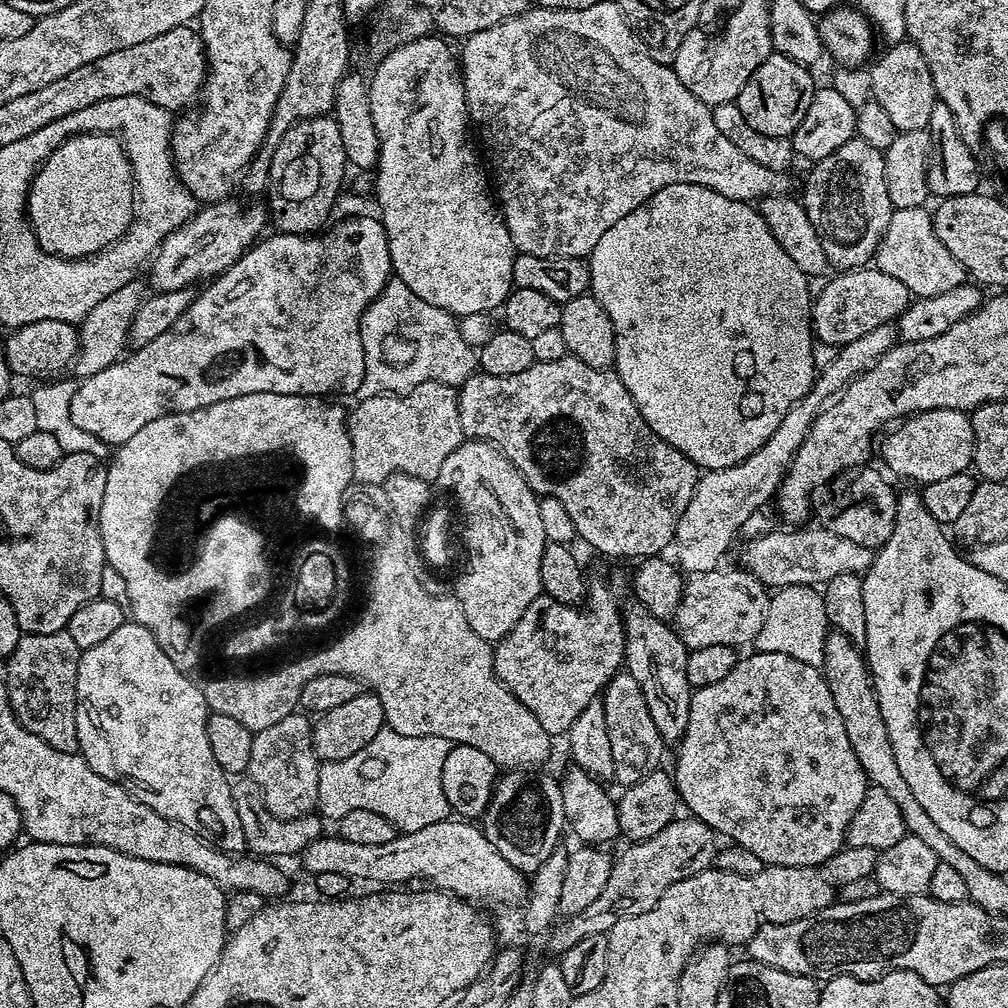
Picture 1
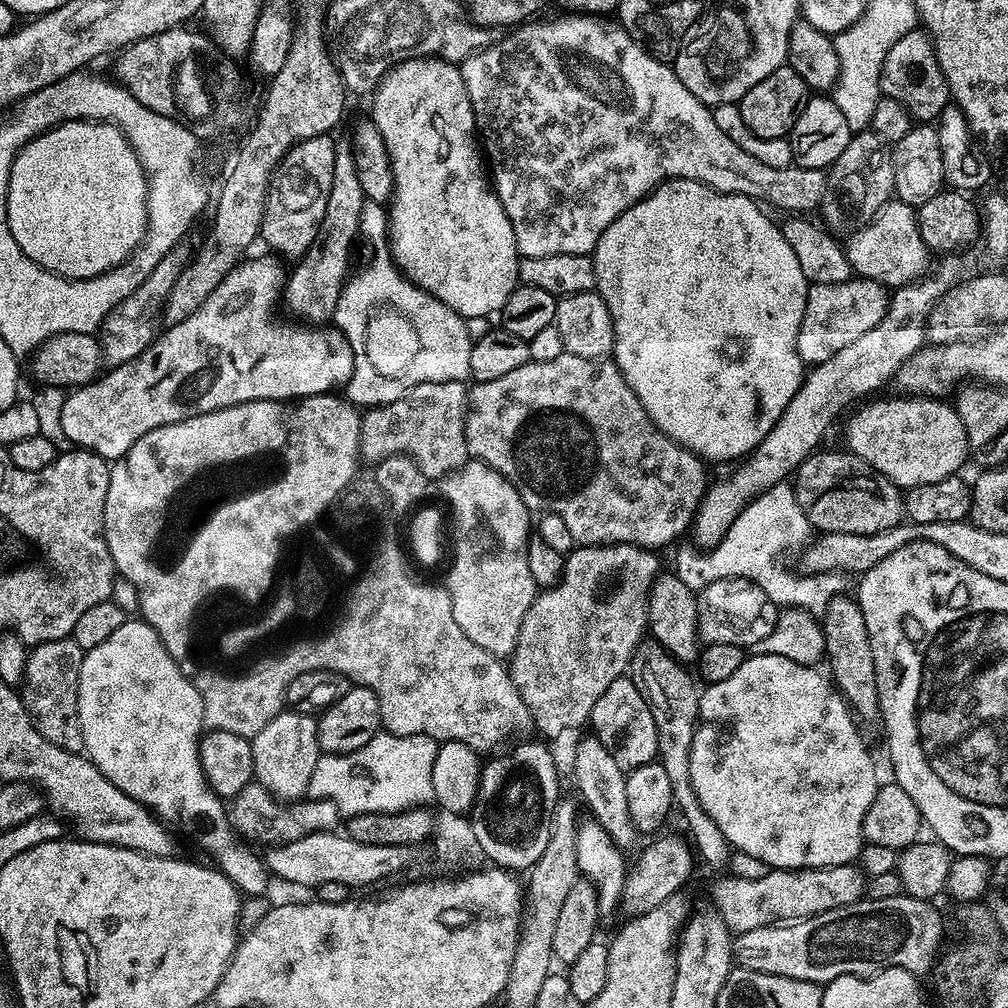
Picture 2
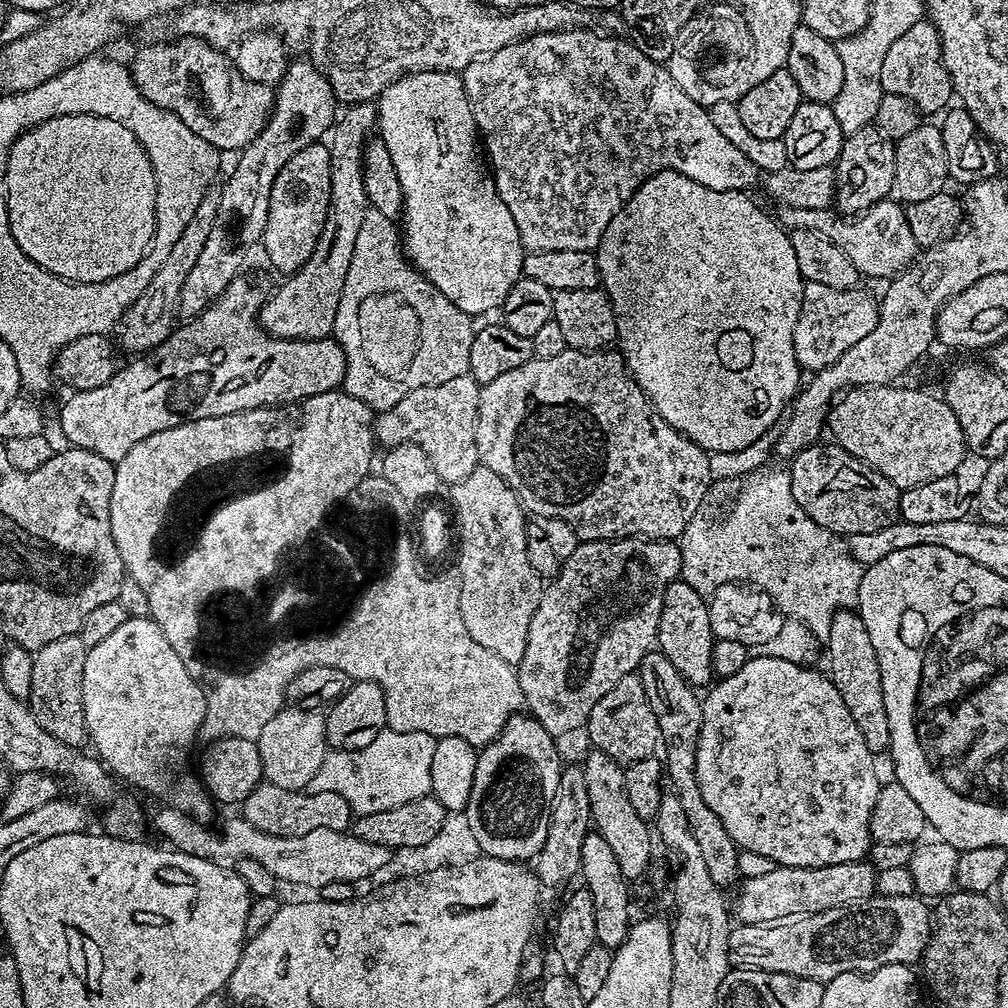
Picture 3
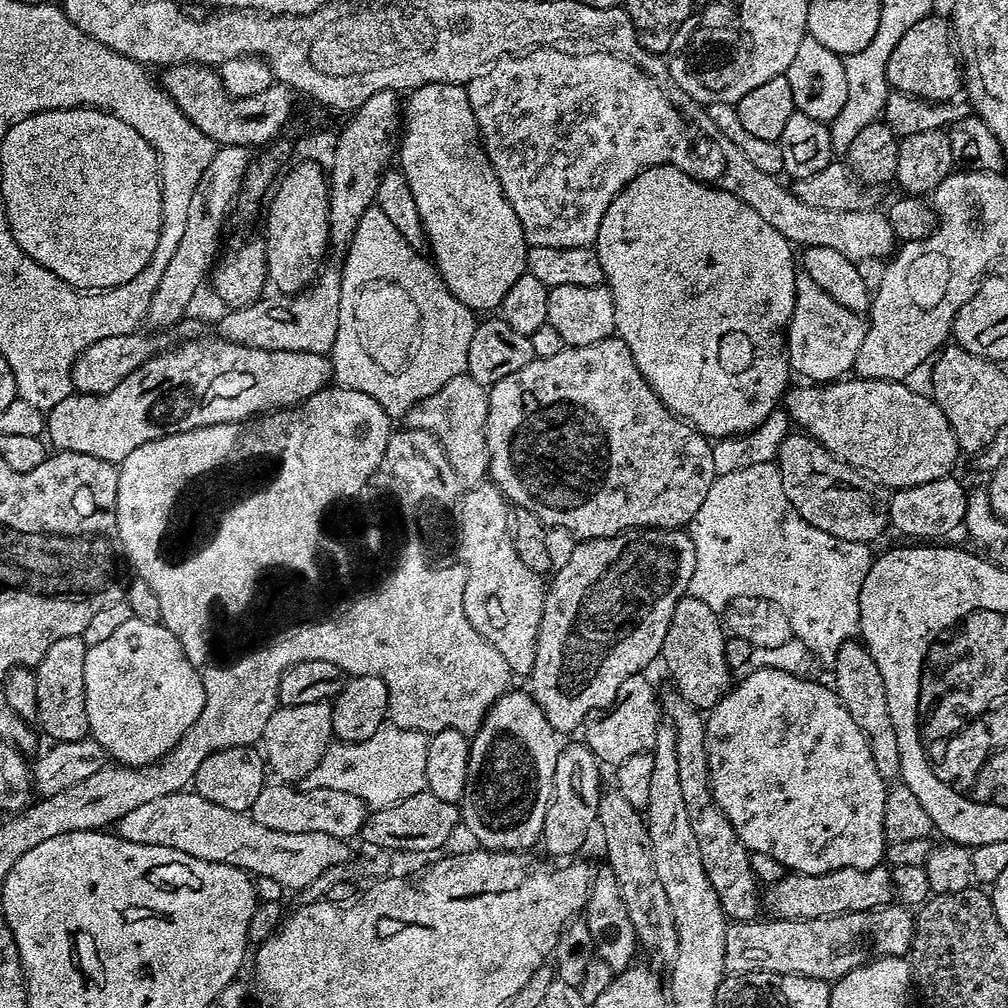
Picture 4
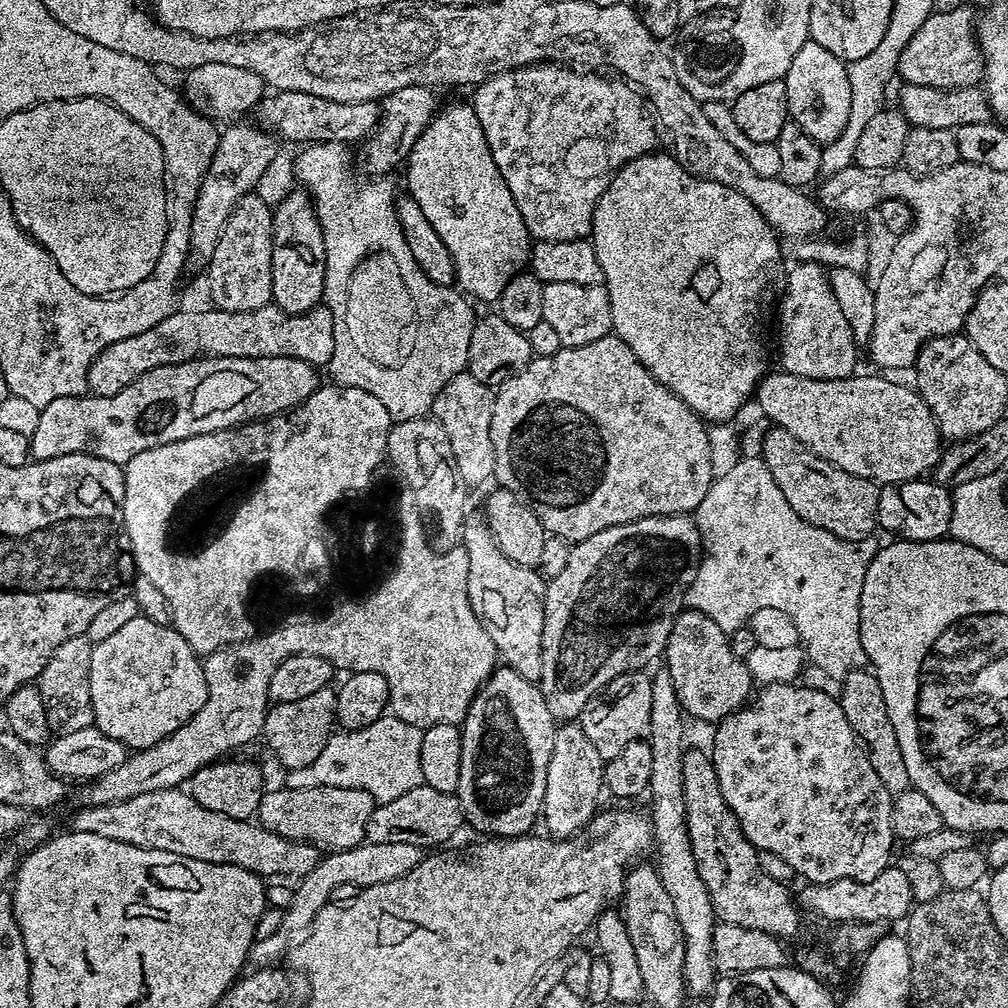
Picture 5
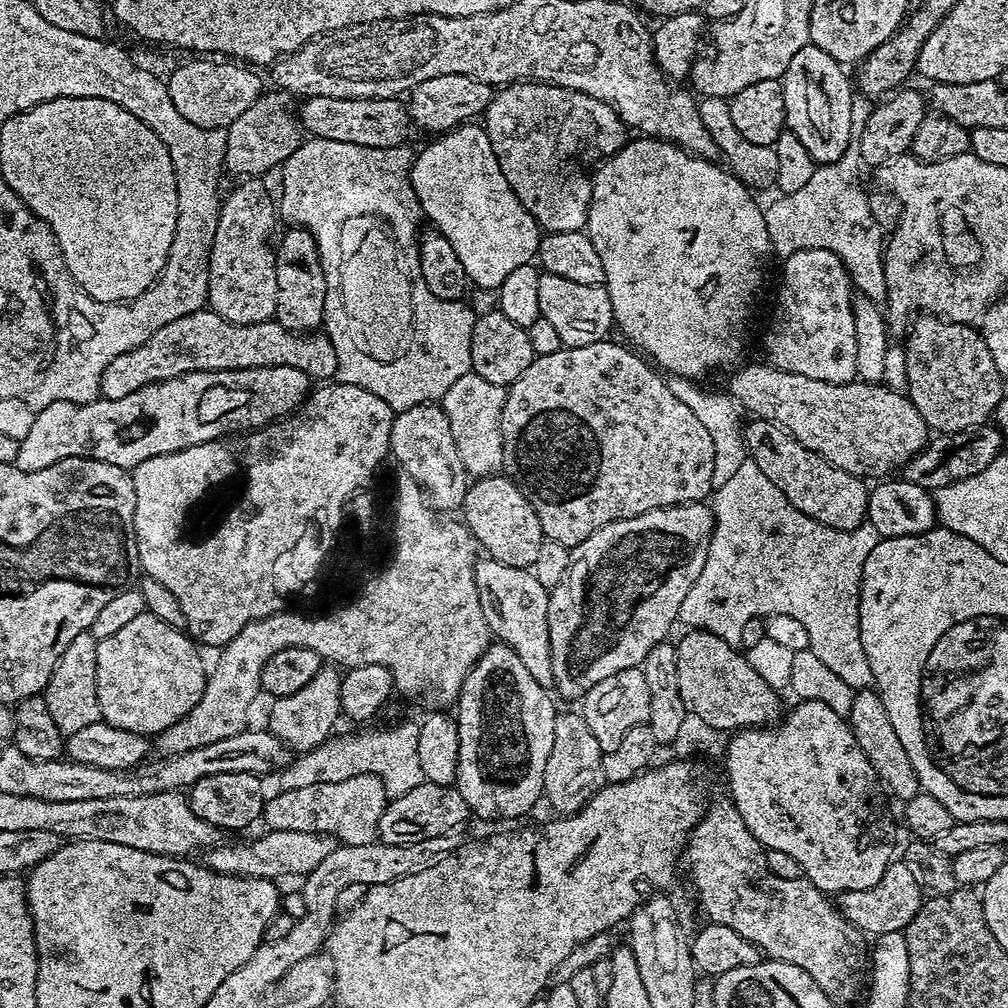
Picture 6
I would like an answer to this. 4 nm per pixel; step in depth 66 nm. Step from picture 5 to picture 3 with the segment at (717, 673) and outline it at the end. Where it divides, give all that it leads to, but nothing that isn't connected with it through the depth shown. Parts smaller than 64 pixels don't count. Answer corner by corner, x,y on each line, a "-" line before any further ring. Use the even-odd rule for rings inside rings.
677,578
664,587
662,610
658,618
656,644
658,651
666,654
670,662
674,662
674,670
686,678
693,686
708,686
713,683
712,645
714,637
710,630
708,600
694,586
687,584
683,578

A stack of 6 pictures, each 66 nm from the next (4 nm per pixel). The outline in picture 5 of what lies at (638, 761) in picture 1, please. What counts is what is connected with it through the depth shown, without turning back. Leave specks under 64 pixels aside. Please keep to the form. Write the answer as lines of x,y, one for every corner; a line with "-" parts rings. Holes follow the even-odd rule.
647,671
627,672
611,680
602,695
591,700
581,710
578,717
579,726
604,761
621,753
626,746
630,746
630,742
647,737
650,730
651,685
652,676

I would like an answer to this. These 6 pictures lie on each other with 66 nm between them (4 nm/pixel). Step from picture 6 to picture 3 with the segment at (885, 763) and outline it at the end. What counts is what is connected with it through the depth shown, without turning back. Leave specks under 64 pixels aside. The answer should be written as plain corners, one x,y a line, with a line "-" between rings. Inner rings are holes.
841,610
834,614
826,647
827,675
832,677
838,694
842,694
850,718
854,718
858,730
862,730
866,746
873,754
887,753
890,748
890,718
886,718
886,702
882,702
882,674
878,670
878,654
874,654
874,645
870,643
870,634
866,634
859,611

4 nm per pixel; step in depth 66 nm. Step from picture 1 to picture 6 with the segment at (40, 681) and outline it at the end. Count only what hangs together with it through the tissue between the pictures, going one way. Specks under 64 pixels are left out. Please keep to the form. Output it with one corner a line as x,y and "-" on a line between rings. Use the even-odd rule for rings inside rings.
91,631
78,634
70,646
66,646
66,654
58,658
58,666
54,666
54,674
50,674
50,682
42,693
46,702
46,710
50,710
50,718
54,718
58,730
65,737
78,734
86,726
101,723
98,706
98,646

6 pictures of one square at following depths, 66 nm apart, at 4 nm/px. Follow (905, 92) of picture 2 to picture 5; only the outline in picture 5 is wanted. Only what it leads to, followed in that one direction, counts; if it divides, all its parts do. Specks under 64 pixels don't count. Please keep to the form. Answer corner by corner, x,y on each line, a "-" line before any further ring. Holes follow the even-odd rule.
948,8
945,12
934,10
918,26
914,38
906,42
906,46
900,55
900,61
896,67
899,79
904,84
914,86
934,86
935,88
975,88
984,78
984,55
980,53
980,42
976,38
974,19
968,8

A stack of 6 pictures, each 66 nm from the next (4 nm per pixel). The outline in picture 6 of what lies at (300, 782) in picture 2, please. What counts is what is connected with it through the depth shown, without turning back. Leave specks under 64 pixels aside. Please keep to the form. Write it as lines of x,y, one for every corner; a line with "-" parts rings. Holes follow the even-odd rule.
324,666
314,676
314,682
298,690
298,694
275,697
271,701
272,709
268,712
267,731
274,733
293,753
313,752
333,735
332,727
336,719
341,719
340,678
341,673
335,667

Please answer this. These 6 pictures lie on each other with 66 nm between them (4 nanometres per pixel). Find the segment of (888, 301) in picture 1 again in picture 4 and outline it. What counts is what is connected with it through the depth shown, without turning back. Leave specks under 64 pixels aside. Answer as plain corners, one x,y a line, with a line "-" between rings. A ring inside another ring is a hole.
800,274
796,277
796,297
794,298
794,314
786,329
786,355
789,369
800,376
805,376
808,382
835,382
847,377
856,362
860,343
864,341
866,320
863,315
852,312
846,306
834,302
814,278

